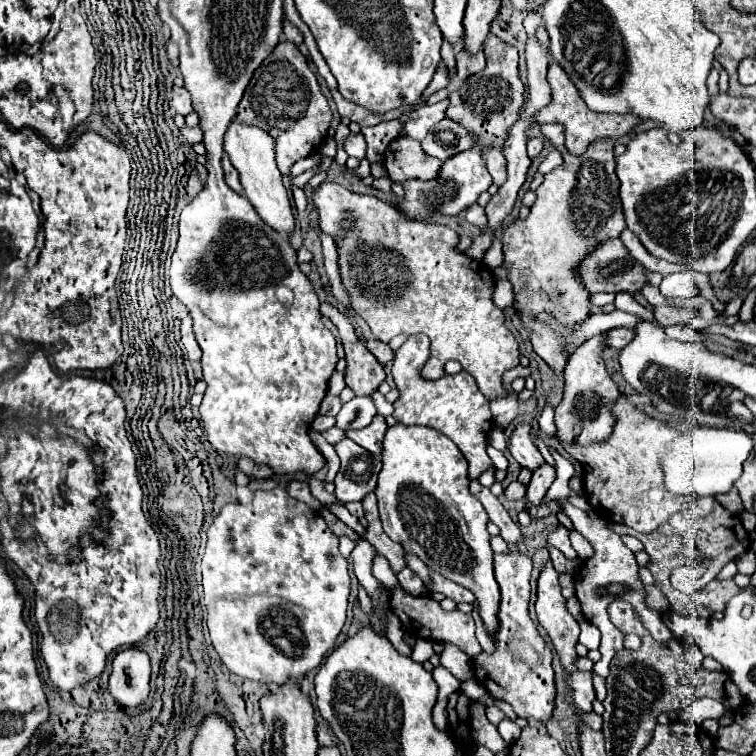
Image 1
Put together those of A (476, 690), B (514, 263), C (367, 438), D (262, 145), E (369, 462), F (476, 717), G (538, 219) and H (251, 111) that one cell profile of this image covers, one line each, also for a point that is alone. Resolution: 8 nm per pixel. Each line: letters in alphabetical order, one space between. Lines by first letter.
A
B G
C
D
E
F
H

